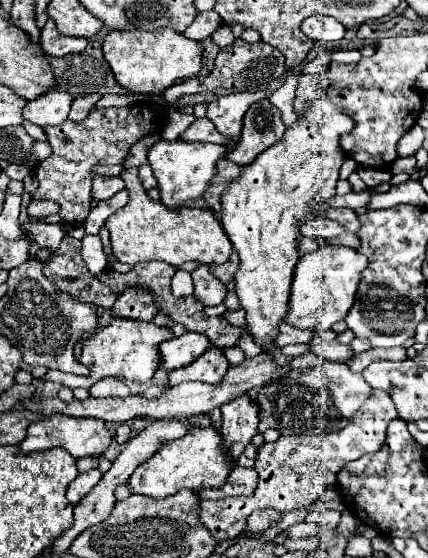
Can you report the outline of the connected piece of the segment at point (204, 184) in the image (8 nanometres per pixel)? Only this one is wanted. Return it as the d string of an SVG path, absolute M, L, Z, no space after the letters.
M184 138L176 140L158 140L150 146L148 164L152 166L154 178L160 190L160 202L168 208L182 208L186 200L200 198L208 188L208 182L216 174L216 162L226 156L226 148L222 144L210 142L188 142Z

